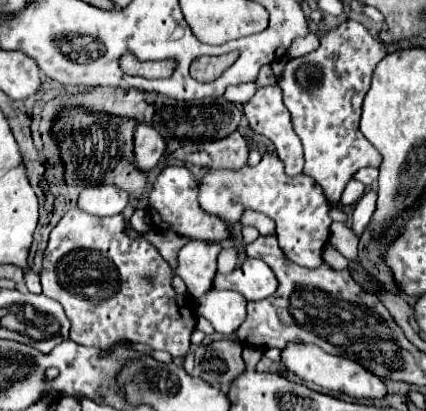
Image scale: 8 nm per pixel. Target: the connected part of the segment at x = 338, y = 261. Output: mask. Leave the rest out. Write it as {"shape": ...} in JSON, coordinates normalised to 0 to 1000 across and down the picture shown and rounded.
{"shape":[[[772,589],[758,606],[758,633],[784,657],[800,659],[817,652],[817,633]]]}

